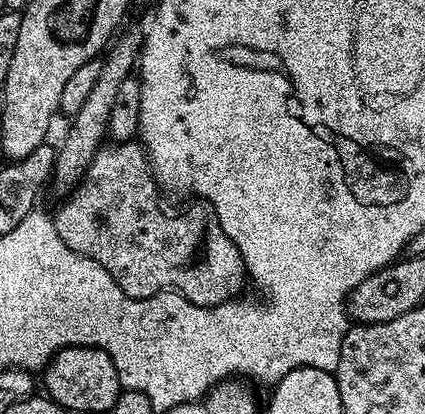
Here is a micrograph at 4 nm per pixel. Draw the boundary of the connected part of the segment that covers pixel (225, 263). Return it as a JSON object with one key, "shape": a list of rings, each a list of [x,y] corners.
{"shape":[[[128,140],[126,142],[110,141],[108,144],[102,145],[101,149],[91,160],[89,166],[85,169],[80,182],[73,187],[69,198],[61,207],[58,208],[57,214],[52,215],[55,224],[55,232],[59,232],[59,240],[63,240],[63,244],[67,244],[67,248],[71,248],[82,259],[88,260],[94,267],[100,268],[104,273],[108,274],[112,285],[122,290],[128,298],[134,300],[152,300],[158,296],[164,295],[166,292],[172,292],[174,295],[180,296],[184,301],[192,302],[194,306],[218,306],[224,302],[232,302],[238,297],[237,294],[244,286],[247,286],[247,275],[245,265],[241,259],[239,248],[235,248],[235,244],[227,236],[227,232],[223,232],[223,228],[219,224],[217,214],[213,211],[213,207],[204,200],[194,201],[194,206],[189,210],[189,218],[184,218],[181,214],[164,214],[161,211],[161,202],[151,195],[159,189],[159,183],[153,177],[153,169],[149,166],[149,157],[145,155],[145,148],[140,141]]]}

